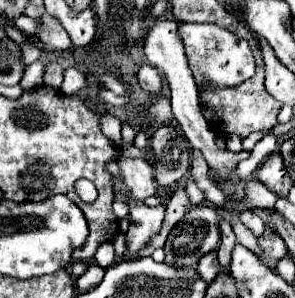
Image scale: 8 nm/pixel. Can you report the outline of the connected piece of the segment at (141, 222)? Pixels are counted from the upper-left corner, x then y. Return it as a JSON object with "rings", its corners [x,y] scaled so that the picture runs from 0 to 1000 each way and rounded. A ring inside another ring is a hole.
{"rings":[[[397,540],[369,547],[363,560],[383,587],[383,621],[390,621],[390,674],[417,674],[437,695],[437,728],[444,728],[444,755],[437,775],[424,782],[424,815],[431,815],[431,842],[417,856],[417,876],[437,869],[464,869],[471,842],[539,782],[546,768],[546,742],[559,721],[559,681],[553,674],[539,695],[498,695],[485,688],[471,668],[444,661],[424,634],[417,634],[417,601],[403,587],[403,554]]]}

